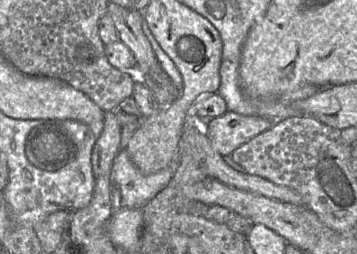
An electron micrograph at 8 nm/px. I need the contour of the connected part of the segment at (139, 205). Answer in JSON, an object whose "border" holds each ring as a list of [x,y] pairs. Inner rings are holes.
{"border":[[[119,149],[112,164],[112,186],[118,186],[121,191],[121,206],[126,208],[143,209],[158,193],[170,183],[174,172],[169,166],[151,175],[143,175],[129,159],[125,150]]]}

